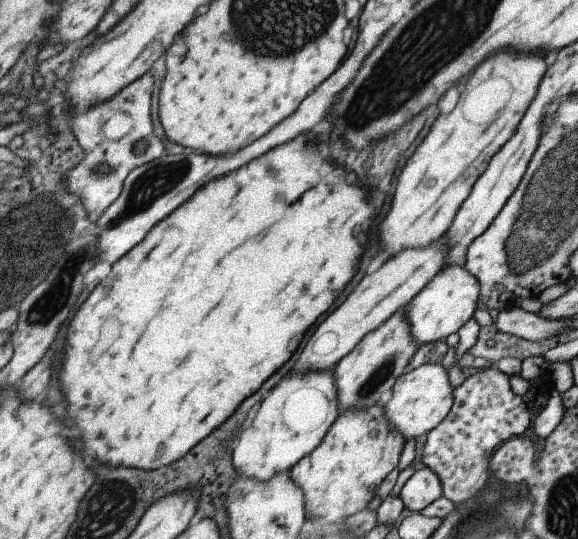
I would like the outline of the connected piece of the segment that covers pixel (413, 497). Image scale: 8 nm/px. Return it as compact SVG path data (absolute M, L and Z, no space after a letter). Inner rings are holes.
M419 468L406 480L398 493L405 508L419 513L430 502L442 496L437 475L427 468Z

